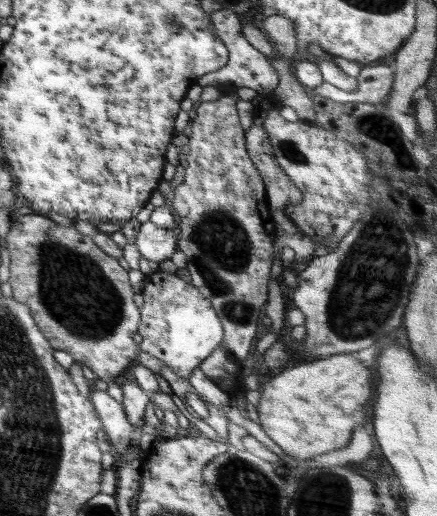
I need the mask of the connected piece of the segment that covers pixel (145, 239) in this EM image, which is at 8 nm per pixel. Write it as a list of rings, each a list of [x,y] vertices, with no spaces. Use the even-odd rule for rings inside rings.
[[[148,220],[140,223],[135,245],[143,259],[160,263],[177,251],[177,229],[164,228]]]

